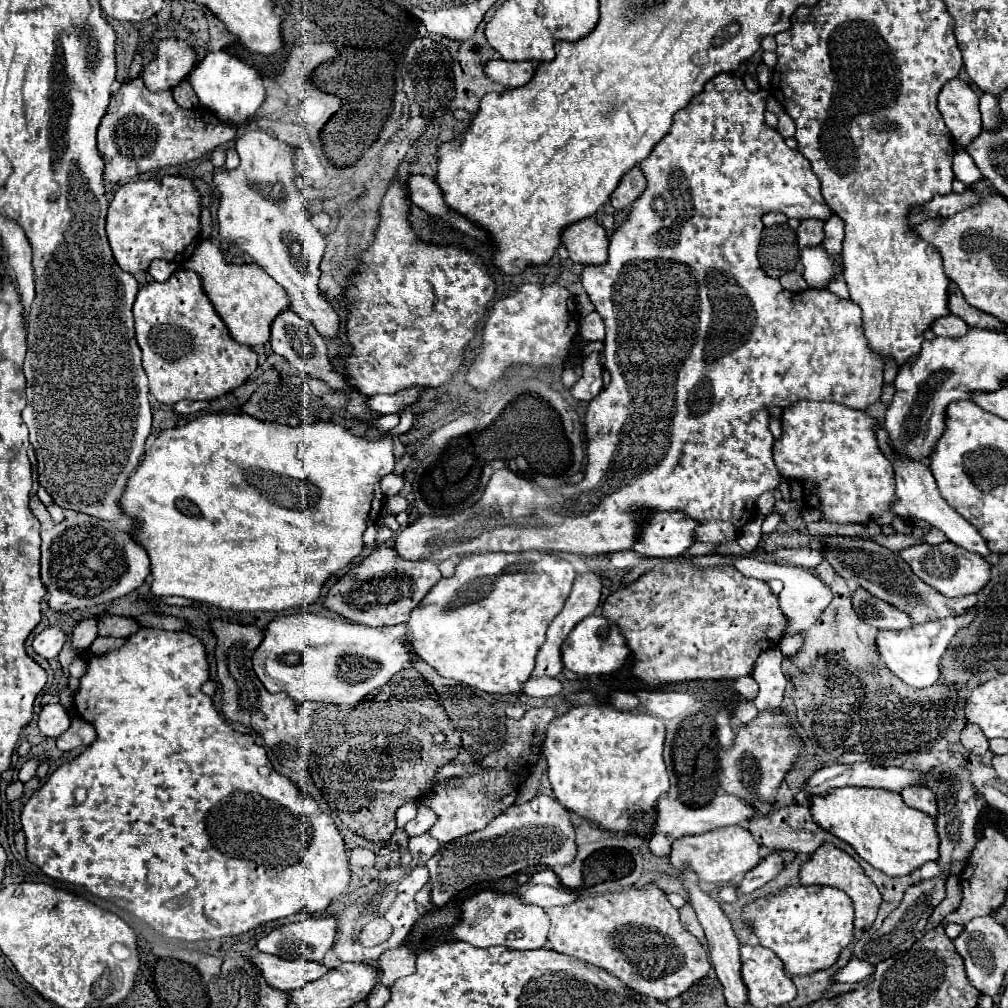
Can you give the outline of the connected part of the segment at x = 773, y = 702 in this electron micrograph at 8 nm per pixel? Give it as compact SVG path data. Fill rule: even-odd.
M779 648L763 652L763 656L755 664L753 678L759 684L759 694L757 700L753 702L757 710L773 712L779 714L783 706L783 690L785 690L785 676L781 672L781 662L783 654Z

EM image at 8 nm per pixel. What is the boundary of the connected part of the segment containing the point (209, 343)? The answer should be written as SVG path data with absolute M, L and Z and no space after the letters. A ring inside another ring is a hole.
M177 270L165 282L149 282L141 286L133 304L133 316L136 340L143 352L143 368L149 378L149 392L159 404L173 406L179 400L219 398L241 386L257 368L257 354L229 336L223 320L215 314L209 298L205 296L199 276L191 270Z

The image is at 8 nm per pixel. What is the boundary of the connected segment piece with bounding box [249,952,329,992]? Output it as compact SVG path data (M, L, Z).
M255 952L249 956L251 964L263 974L267 984L281 992L293 992L305 984L321 978L329 968L311 960L283 960L265 952Z

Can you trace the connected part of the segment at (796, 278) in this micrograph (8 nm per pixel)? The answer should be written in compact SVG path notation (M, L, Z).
M797 272L783 274L783 276L779 278L779 282L781 282L783 288L789 290L789 292L803 292L803 290L807 290L807 282L805 282L803 276L797 274Z

